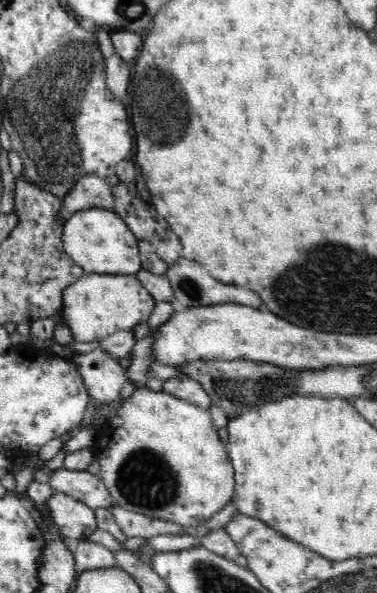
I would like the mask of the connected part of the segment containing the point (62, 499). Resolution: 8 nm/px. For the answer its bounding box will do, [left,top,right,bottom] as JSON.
[45,491,97,542]

